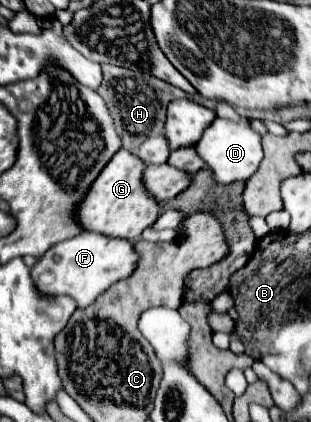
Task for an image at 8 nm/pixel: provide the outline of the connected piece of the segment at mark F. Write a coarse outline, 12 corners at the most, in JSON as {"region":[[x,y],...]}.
{"region":[[85,232],[53,246],[31,276],[79,308],[129,278],[131,240]]}

